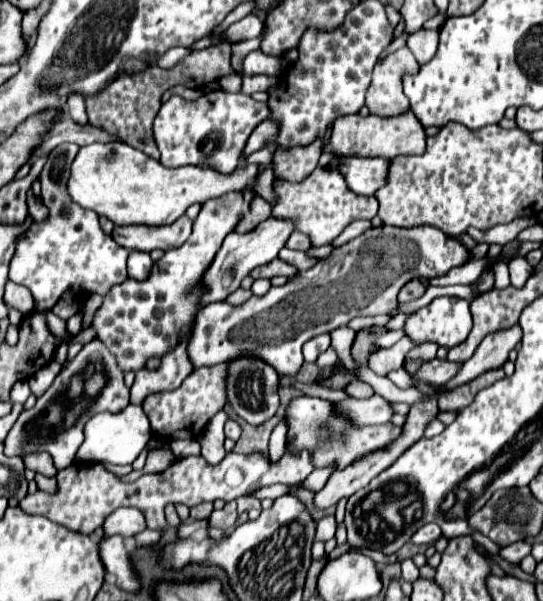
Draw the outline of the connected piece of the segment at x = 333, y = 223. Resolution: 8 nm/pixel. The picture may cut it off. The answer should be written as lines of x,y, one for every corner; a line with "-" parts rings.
317,167
303,183
285,183
275,181
275,189
279,193
279,203
273,207
273,217
293,219
297,231
311,237
313,247
329,245
351,221
355,219
373,219
377,215
377,199
357,195
347,189
345,179
333,171

